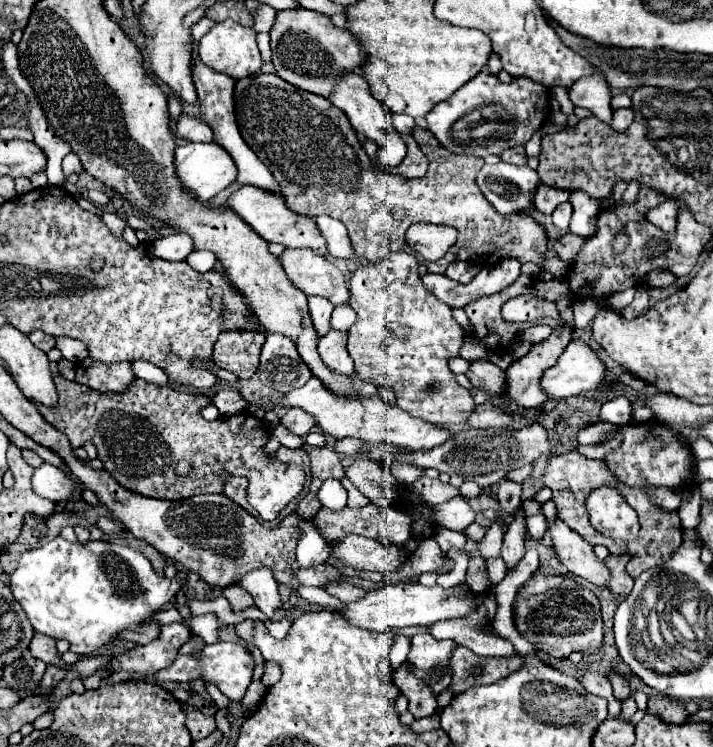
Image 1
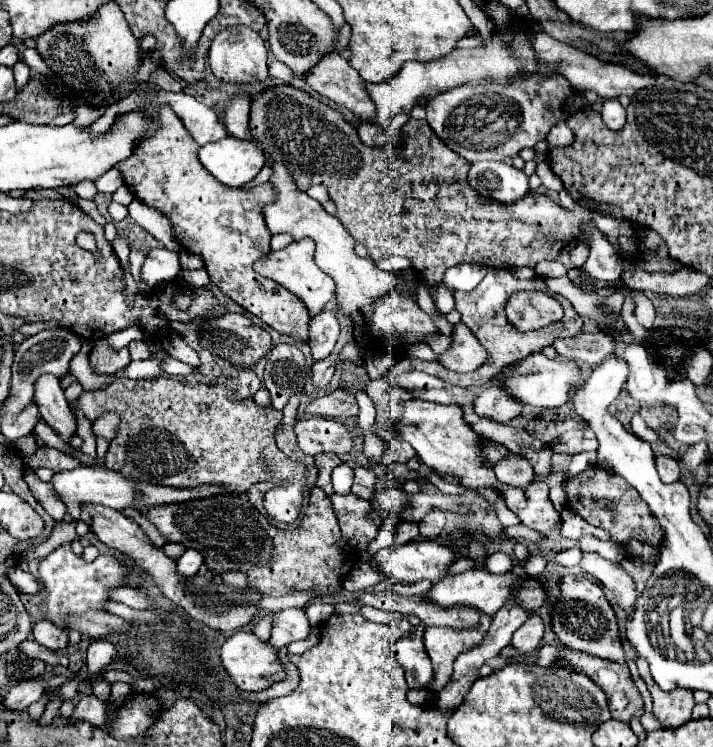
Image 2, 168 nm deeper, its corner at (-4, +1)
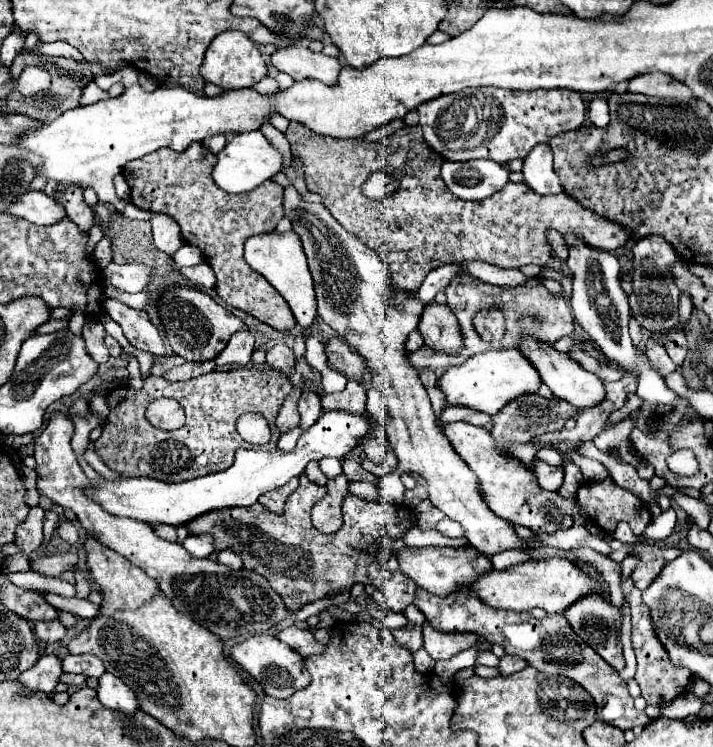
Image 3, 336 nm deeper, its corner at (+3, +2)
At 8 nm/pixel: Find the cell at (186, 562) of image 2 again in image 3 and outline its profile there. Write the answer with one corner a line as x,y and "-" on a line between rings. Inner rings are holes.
191,534
191,536
187,536
183,546
195,558
207,558
207,556
211,556
215,552
211,534

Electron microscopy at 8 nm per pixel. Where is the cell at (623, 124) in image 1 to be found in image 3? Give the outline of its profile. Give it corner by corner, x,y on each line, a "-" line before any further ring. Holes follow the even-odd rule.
597,96
589,102
589,120
597,126
597,128
605,128
609,124
609,106
607,106
607,100

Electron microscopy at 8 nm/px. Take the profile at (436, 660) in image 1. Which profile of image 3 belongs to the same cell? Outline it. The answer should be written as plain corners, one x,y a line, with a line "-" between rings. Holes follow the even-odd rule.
423,622
423,648
433,660
449,660
457,652
473,646
479,640
479,634
441,634

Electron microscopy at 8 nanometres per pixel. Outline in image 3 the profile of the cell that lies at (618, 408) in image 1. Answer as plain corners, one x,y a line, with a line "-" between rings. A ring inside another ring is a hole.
573,236
565,238
565,242
567,242
567,248
569,248
567,266
573,274
571,308
573,308
575,320
587,332
587,336
601,348
601,352
607,358
621,364
623,370
631,370
631,372
639,374
637,394
643,400
657,402
657,404
669,404
675,398
675,394
665,386
663,376
659,376
659,372
653,370
653,366
647,362
645,354
641,354
631,344
629,328
627,328
629,318
631,318
631,310
629,310
627,294
623,292
621,282
619,282
619,262
617,262
615,254
591,248
583,240
573,238

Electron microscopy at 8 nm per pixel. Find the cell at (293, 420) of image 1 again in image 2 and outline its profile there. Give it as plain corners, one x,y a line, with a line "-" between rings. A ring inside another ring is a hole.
336,389
330,395
310,401
304,413
318,415
318,417
330,417
330,419
348,419
348,417
358,415
358,405
356,405
356,399
348,391

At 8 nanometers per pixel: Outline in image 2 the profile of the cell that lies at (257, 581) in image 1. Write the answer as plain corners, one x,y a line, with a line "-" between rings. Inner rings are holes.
280,609
270,613
270,617
274,619
272,623
272,637
270,637
270,645
280,651
284,645
298,641
298,639
306,639
310,633
310,625
308,619
304,615
304,609

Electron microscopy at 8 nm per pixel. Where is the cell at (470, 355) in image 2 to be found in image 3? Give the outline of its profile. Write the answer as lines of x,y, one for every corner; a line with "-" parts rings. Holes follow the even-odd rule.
435,300
425,304
425,310
421,312
419,332
423,334
425,344
435,350
459,352
463,346
457,318
447,304
437,304

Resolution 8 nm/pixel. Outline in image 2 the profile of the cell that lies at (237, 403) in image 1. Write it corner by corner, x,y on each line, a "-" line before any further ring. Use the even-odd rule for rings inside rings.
242,369
238,375
238,389
234,393
234,399
244,401
248,397
254,397
254,393
260,389
260,379
252,369

